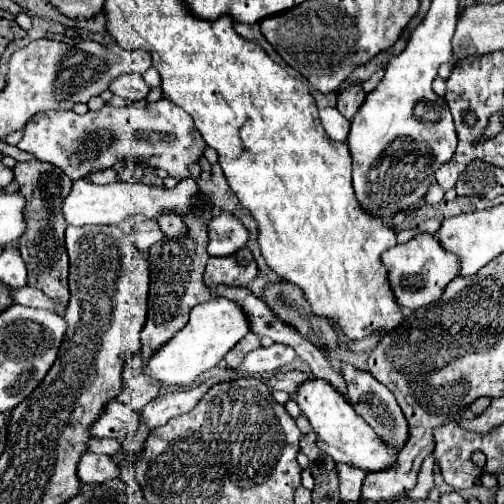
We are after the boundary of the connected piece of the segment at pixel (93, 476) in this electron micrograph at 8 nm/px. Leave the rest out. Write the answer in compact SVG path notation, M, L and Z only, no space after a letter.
M87 451L79 461L77 475L81 483L105 483L119 477L119 465L109 455L97 455Z

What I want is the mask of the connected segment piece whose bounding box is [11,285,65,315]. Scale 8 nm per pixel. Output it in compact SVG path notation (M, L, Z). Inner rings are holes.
M25 285L23 289L11 289L11 297L13 297L13 303L27 305L27 307L39 307L39 309L49 309L49 311L55 311L59 315L65 315L65 307L63 305L53 303L39 289L33 289L33 287Z

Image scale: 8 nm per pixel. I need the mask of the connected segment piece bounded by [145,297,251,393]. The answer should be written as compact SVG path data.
M213 297L211 301L191 309L191 317L185 329L181 329L167 345L163 345L163 349L153 353L145 365L145 373L155 377L164 392L193 389L197 377L215 367L227 355L227 351L231 351L235 343L239 343L249 331L251 325L241 305L225 297Z

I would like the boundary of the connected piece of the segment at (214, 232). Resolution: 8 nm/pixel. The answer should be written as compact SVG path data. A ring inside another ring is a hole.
M227 211L213 217L209 225L209 245L207 251L211 257L227 257L237 249L245 247L249 241L249 231L239 223L239 219Z

